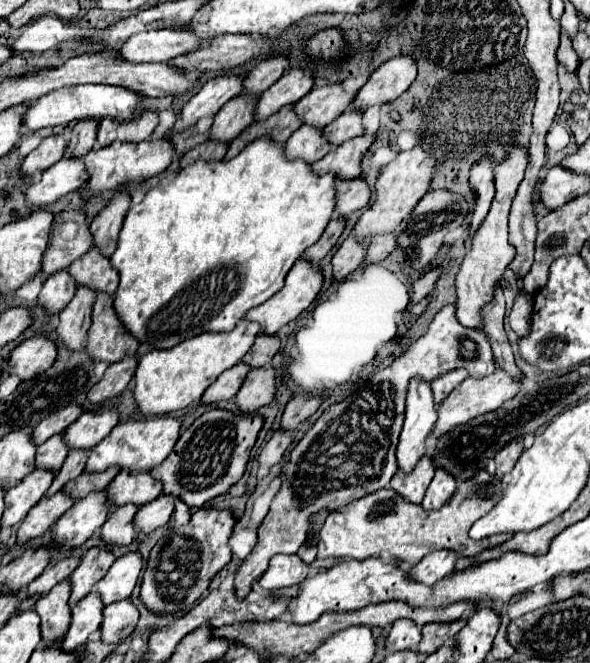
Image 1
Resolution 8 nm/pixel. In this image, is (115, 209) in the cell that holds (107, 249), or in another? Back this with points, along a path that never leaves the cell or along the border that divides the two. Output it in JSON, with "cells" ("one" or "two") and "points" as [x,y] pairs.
{"cells":"one","points":[[104,230]]}

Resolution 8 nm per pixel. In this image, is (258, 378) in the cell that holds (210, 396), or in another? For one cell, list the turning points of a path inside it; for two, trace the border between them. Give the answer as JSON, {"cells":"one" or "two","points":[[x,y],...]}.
{"cells":"two","points":[[233,401],[252,368]]}

